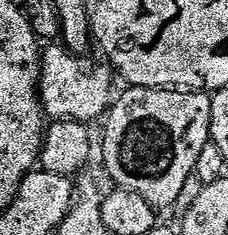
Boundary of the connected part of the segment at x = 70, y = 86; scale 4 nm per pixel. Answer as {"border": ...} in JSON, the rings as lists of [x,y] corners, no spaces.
{"border":[[[63,46],[50,49],[45,56],[43,53],[40,60],[37,95],[45,117],[52,120],[89,122],[88,120],[98,118],[100,120],[108,112],[114,100],[113,73],[103,63],[101,63],[102,65],[95,64],[94,61],[88,59],[84,56],[75,56],[73,52]]]}

